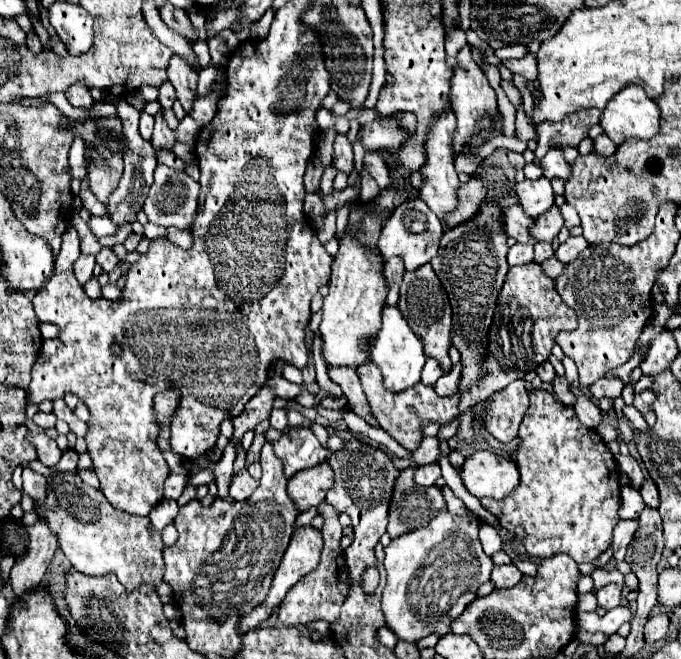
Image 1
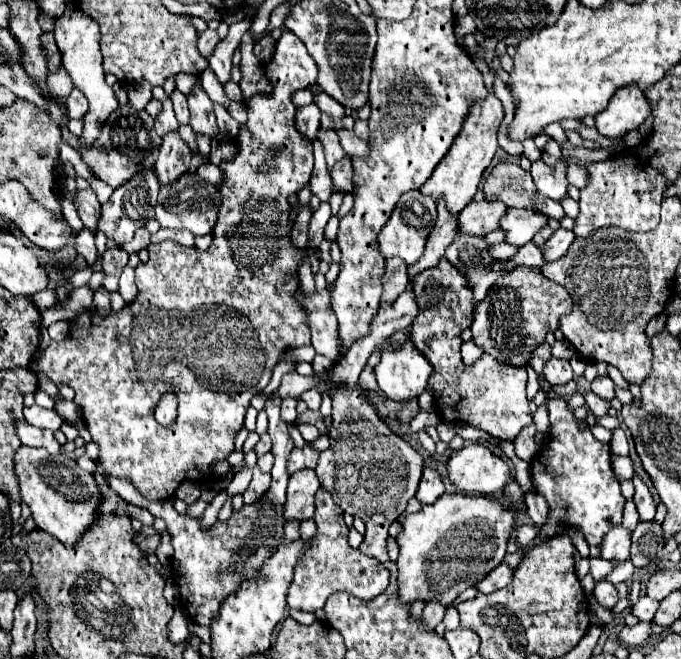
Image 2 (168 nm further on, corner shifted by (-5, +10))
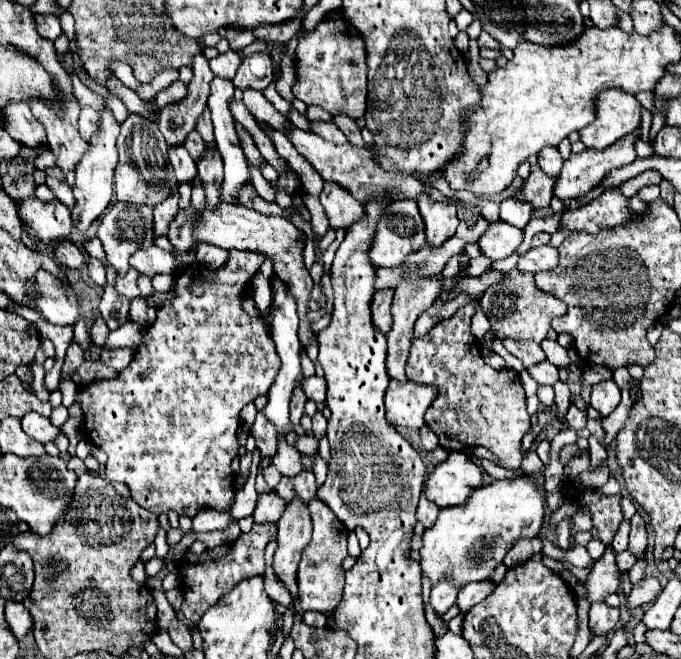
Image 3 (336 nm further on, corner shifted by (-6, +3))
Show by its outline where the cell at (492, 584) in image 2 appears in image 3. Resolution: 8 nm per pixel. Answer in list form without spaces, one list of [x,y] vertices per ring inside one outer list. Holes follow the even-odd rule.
[[[485,579],[481,583],[469,583],[469,585],[465,585],[459,591],[459,597],[457,597],[459,609],[463,613],[469,611],[473,605],[485,601],[485,597],[489,597],[489,593],[493,593],[493,589],[495,589],[495,583],[491,579]]]

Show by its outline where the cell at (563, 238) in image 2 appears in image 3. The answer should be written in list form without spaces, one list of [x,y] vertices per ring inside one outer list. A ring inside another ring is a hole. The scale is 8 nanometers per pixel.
[[[541,245],[537,249],[529,249],[517,263],[519,271],[531,271],[531,273],[539,273],[539,271],[547,271],[547,269],[555,269],[559,257],[557,257],[557,249],[553,245]]]

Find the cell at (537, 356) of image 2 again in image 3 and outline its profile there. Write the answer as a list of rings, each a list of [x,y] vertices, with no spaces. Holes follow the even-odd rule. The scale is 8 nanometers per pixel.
[[[505,339],[503,341],[505,349],[509,353],[513,353],[517,359],[521,359],[523,367],[529,367],[529,365],[537,365],[541,361],[545,361],[545,351],[541,349],[541,345],[537,343],[521,343],[521,341],[511,341],[511,339]]]

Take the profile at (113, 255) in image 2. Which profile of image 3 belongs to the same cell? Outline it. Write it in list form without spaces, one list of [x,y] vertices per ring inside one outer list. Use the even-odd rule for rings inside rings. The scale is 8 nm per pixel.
[[[129,267],[129,271],[125,273],[125,277],[115,277],[115,289],[117,289],[117,293],[121,293],[121,295],[125,295],[125,297],[137,297],[137,295],[141,295],[139,293],[139,289],[137,289],[137,277],[139,277],[139,273],[133,269],[133,267]]]

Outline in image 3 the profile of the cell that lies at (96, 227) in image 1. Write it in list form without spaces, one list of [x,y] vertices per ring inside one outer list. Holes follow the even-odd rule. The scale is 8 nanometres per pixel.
[[[49,177],[49,179],[47,179],[47,185],[49,185],[49,189],[55,193],[55,197],[57,197],[63,205],[67,205],[69,209],[73,209],[73,205],[75,205],[73,189],[71,189],[65,181],[57,181],[57,179]]]

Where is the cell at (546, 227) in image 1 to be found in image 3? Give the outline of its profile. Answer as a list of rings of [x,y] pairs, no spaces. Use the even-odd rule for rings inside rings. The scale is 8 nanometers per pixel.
[[[505,221],[491,223],[485,235],[479,239],[479,247],[483,255],[491,257],[493,261],[509,257],[523,241],[523,229],[517,229]]]

